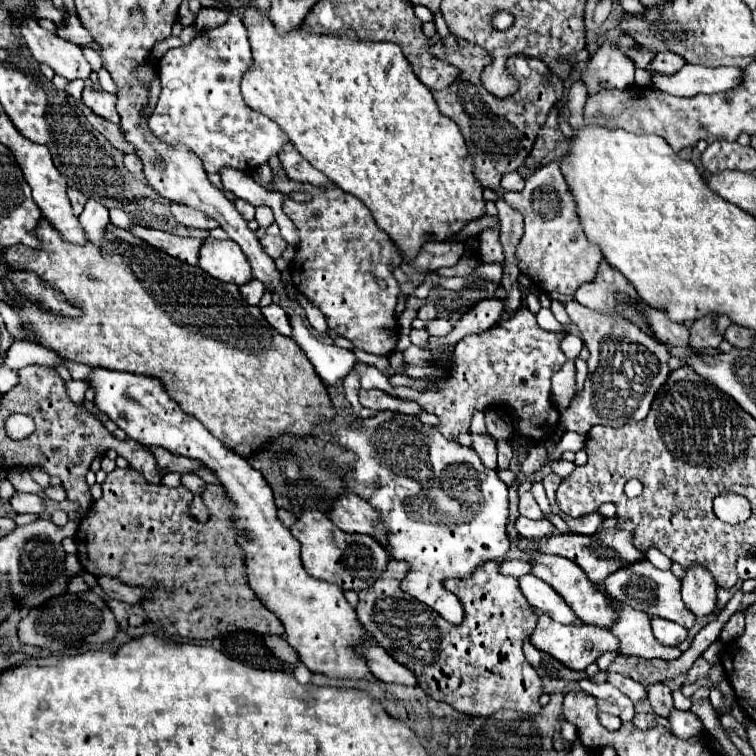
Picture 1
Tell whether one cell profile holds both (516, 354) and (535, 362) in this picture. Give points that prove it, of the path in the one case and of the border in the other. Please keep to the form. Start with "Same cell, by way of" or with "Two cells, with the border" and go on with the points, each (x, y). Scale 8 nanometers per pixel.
Same cell, by way of (525, 361)

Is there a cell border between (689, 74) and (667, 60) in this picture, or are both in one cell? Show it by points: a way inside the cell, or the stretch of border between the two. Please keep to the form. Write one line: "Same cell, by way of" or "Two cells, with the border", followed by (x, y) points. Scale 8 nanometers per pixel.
Two cells, with the border (652, 72), (659, 73), (660, 75), (674, 75), (687, 62)

